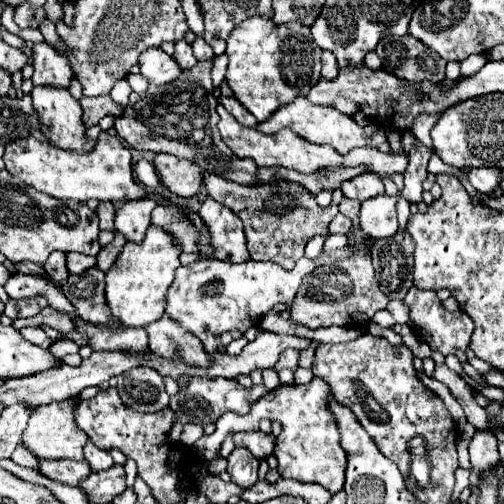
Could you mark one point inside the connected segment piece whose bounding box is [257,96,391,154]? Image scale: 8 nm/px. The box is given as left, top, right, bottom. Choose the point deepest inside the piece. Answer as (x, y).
(317, 124)

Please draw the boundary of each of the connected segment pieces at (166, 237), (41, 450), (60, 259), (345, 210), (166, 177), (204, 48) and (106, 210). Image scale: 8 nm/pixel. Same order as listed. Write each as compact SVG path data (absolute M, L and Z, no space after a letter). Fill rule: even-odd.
M149 226L143 242L127 242L105 278L105 294L113 316L119 318L125 326L133 328L145 328L147 324L159 320L165 314L167 288L173 284L175 270L181 266L179 256L181 246L177 238L159 226Z
M61 400L61 402L51 402L45 406L35 406L21 438L23 446L31 454L37 454L37 458L49 458L49 460L59 460L59 458L83 460L83 446L87 440L89 440L87 434L75 424L73 400Z
M61 252L49 254L49 258L45 260L45 270L53 280L67 280L69 272L65 266L65 254L61 254Z
M343 198L341 204L339 204L339 212L351 220L355 220L359 216L359 202L357 200L349 200L349 198Z
M157 154L155 170L161 176L163 186L181 198L191 198L199 192L203 184L203 170L187 158L177 158L173 154Z
M195 38L195 42L191 46L193 46L193 54L197 60L211 60L215 56L213 48L203 38Z
M101 202L99 208L97 208L97 214L99 214L99 222L101 222L101 230L115 230L115 224L113 224L113 218L115 218L115 208L111 202Z

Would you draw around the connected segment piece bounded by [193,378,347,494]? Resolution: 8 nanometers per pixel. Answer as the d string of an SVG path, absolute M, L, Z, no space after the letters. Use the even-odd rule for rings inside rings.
M313 378L309 384L303 386L279 386L277 390L267 392L263 398L259 398L251 412L245 416L239 414L223 414L217 420L217 430L211 436L203 436L193 446L203 460L213 460L217 456L217 450L221 448L221 442L231 432L249 432L259 428L261 418L269 418L275 422L281 422L283 430L277 438L277 460L279 460L279 474L283 478L293 478L297 482L313 482L329 490L331 494L337 494L343 490L345 484L345 468L347 468L347 454L341 448L341 436L337 430L337 420L333 412L329 410L329 400L333 398L331 386L321 380Z

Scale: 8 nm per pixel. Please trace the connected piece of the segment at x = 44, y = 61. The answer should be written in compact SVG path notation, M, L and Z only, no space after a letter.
M41 42L33 48L33 84L35 86L55 86L69 88L73 80L73 70L65 62L65 56L57 54L49 44Z

